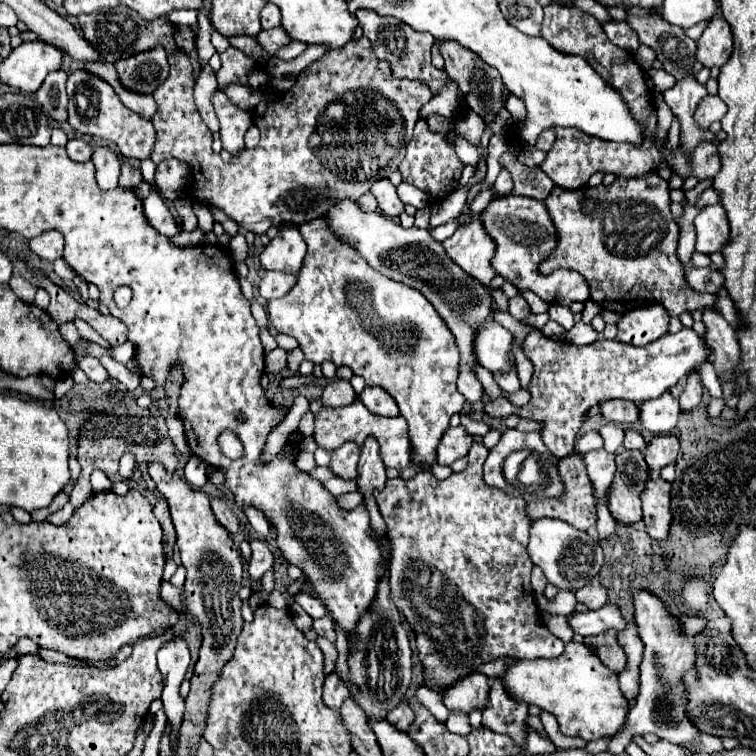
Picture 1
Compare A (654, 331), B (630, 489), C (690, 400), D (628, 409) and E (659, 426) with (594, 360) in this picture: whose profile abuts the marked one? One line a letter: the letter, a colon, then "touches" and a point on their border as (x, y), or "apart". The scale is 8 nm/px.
A: touches (640, 345)
B: apart
C: touches (689, 374)
D: touches (620, 399)
E: touches (654, 398)

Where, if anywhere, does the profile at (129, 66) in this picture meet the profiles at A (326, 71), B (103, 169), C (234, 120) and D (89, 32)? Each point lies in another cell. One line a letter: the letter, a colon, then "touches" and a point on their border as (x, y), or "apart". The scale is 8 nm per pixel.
A: touches (166, 77)
B: apart
C: apart
D: touches (139, 52)

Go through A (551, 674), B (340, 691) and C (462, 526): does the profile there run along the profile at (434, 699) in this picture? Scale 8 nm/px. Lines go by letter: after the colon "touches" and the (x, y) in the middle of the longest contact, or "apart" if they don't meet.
A: apart
B: apart
C: touches (431, 688)

